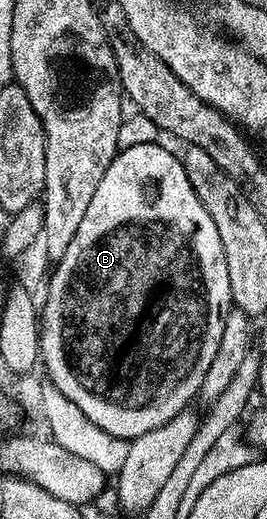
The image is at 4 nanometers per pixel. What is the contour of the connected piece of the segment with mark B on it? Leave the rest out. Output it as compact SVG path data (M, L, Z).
M159 142L134 145L133 148L126 148L116 154L102 181L98 181L98 190L78 225L78 233L74 233L74 241L70 241L70 249L66 249L66 253L51 268L49 296L39 316L40 359L42 367L44 363L48 370L47 378L50 383L78 405L94 425L100 426L114 437L129 441L142 437L142 433L150 433L150 429L166 425L166 421L187 408L184 406L192 398L195 400L199 396L202 377L206 377L206 369L210 369L210 361L214 361L214 353L218 353L218 341L222 341L224 317L234 307L222 237L218 237L218 229L214 226L210 213L206 213L206 205L198 201L198 193L194 193L190 177L186 177L183 162L160 146Z

